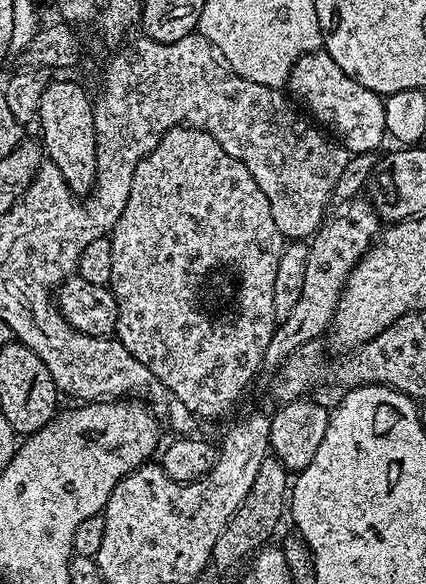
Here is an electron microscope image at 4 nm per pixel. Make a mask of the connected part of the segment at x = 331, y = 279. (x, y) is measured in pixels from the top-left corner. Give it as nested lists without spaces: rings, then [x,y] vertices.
[[[357,198],[343,203],[340,208],[333,217],[331,215],[325,219],[308,244],[306,278],[302,278],[302,298],[298,298],[298,303],[294,310],[290,310],[286,319],[277,323],[270,338],[270,346],[266,346],[264,364],[272,367],[272,370],[283,366],[292,357],[294,350],[298,350],[298,346],[321,339],[331,329],[340,295],[354,266],[368,253],[382,231],[380,215],[371,200]]]

